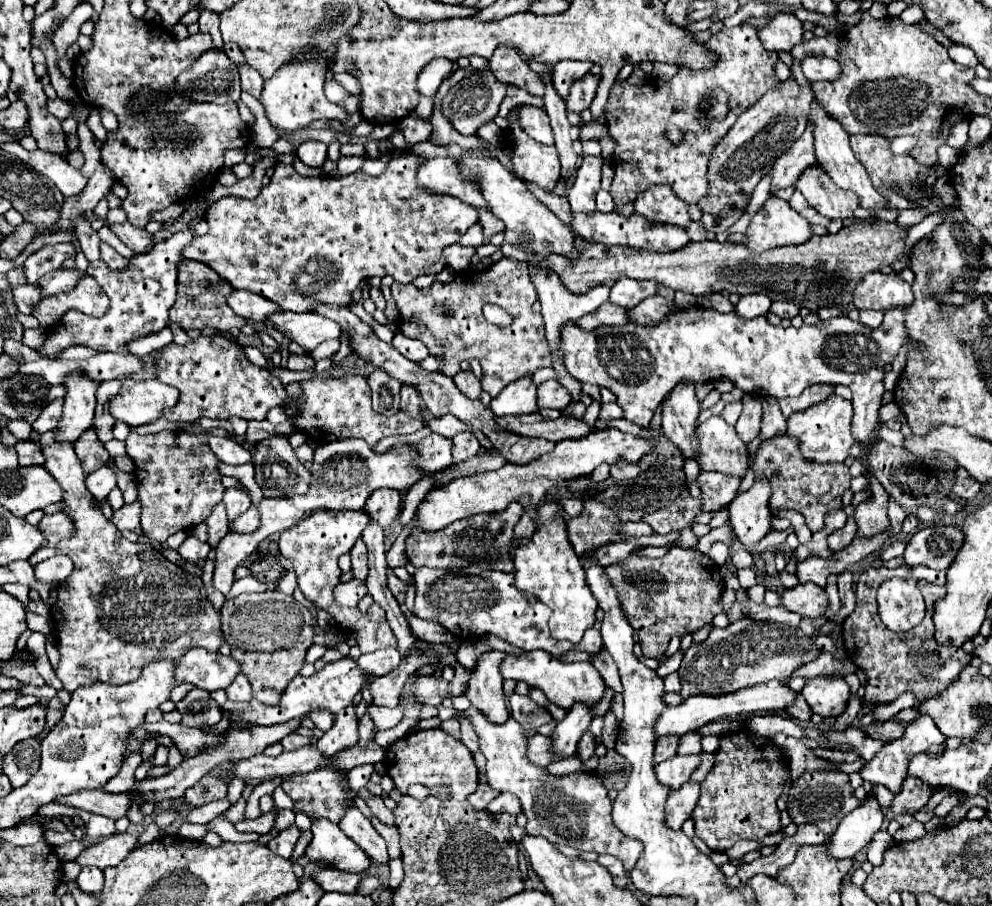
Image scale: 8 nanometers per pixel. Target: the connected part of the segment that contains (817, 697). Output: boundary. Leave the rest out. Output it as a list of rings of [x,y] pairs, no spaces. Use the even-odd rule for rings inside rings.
[[[814,677],[808,679],[806,687],[802,689],[802,695],[814,713],[822,717],[838,717],[848,705],[850,687],[844,679]]]

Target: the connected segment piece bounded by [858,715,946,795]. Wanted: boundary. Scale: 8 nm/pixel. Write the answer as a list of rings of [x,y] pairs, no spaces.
[[[920,715],[918,719],[914,719],[912,723],[906,725],[906,733],[904,737],[896,739],[896,741],[890,741],[886,743],[870,761],[866,761],[862,767],[860,767],[860,777],[864,781],[870,781],[872,785],[884,785],[888,787],[894,795],[898,795],[902,791],[902,783],[906,779],[906,773],[908,773],[908,763],[914,755],[918,753],[924,753],[928,747],[932,745],[942,745],[944,743],[944,735],[938,731],[938,727],[934,725],[934,721],[928,717],[928,715]]]

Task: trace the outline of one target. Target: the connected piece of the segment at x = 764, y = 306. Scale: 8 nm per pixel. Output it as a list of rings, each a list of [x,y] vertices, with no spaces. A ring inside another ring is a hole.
[[[750,293],[750,295],[742,295],[738,305],[736,305],[736,313],[744,319],[754,319],[760,315],[766,315],[770,309],[772,301],[762,295],[762,293]]]

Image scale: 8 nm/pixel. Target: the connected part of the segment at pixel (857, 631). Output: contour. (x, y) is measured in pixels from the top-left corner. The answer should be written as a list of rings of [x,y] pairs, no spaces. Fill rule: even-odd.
[[[880,567],[880,569],[866,569],[864,573],[860,573],[856,583],[856,597],[858,597],[856,609],[842,623],[842,641],[846,655],[856,667],[860,667],[866,673],[864,703],[868,705],[868,709],[876,705],[886,705],[906,691],[916,693],[920,705],[922,701],[946,691],[946,687],[958,679],[960,671],[972,659],[972,655],[964,653],[958,647],[938,647],[938,643],[934,643],[932,607],[936,599],[940,599],[940,595],[946,593],[946,589],[940,585],[932,585],[926,581],[918,583],[918,589],[922,591],[926,601],[926,617],[920,625],[916,625],[908,633],[894,633],[886,629],[878,617],[878,605],[876,605],[876,591],[886,577],[894,577],[894,571]]]

